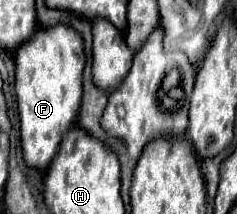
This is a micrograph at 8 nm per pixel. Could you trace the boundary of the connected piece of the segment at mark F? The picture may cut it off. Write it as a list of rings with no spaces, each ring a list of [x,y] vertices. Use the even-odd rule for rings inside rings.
[[[68,25],[38,29],[30,41],[16,49],[16,101],[20,115],[20,141],[24,159],[30,167],[46,169],[58,145],[78,117],[82,99],[82,71],[86,55],[82,35]]]

